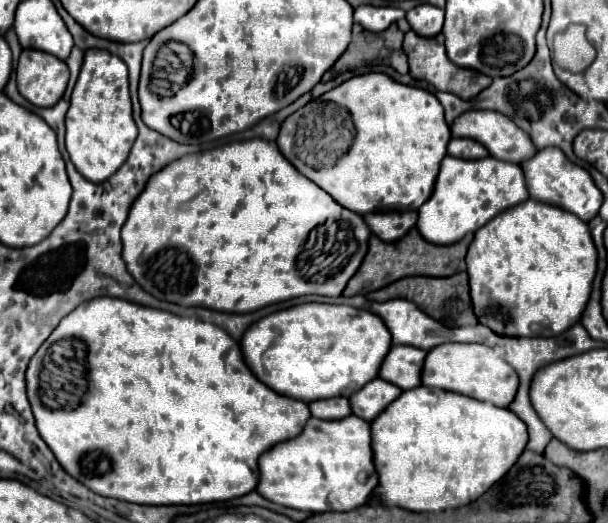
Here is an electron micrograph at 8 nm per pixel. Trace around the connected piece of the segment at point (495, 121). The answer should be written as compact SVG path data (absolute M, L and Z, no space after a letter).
M469 110L469 112L463 112L461 116L457 116L457 120L453 120L451 134L455 138L477 140L489 150L489 154L493 158L515 162L515 164L531 158L537 152L533 148L533 142L529 140L529 136L525 136L525 132L521 132L521 128L517 128L513 124L513 120L509 120L507 116L501 116L501 112L493 112L493 110Z

